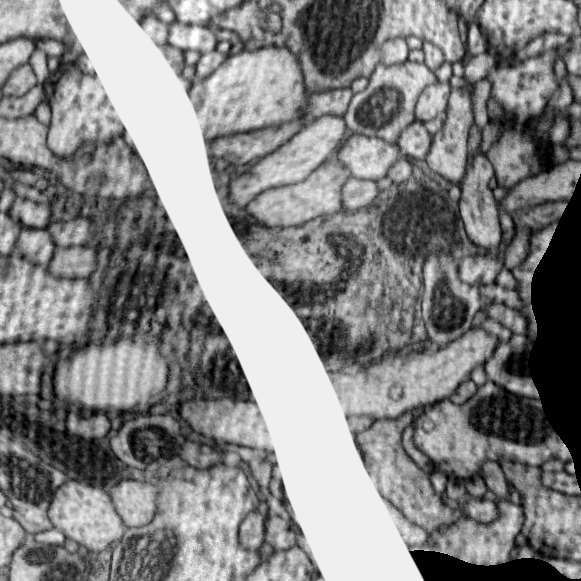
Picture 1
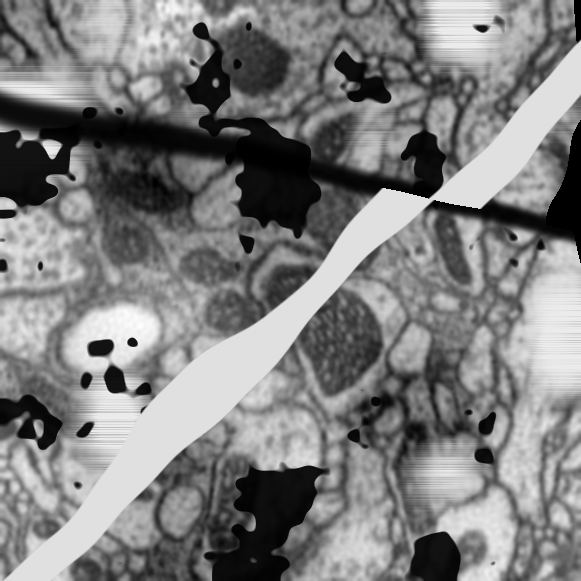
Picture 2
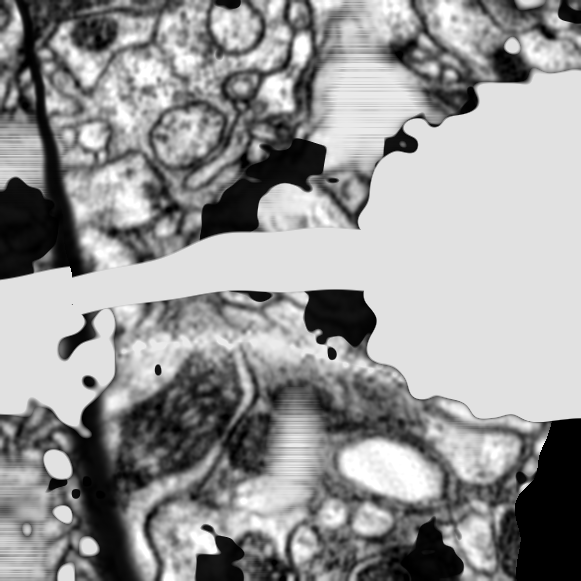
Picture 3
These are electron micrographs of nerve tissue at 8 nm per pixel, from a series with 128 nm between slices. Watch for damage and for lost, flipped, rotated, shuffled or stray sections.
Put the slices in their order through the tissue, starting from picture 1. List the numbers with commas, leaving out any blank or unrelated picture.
1, 2, 3

